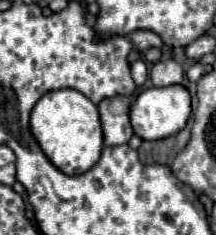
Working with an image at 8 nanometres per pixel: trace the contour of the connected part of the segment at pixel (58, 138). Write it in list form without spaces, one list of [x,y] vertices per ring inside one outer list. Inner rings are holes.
[[[53,90],[41,96],[31,110],[31,134],[43,154],[63,174],[83,174],[97,164],[103,150],[103,132],[97,106],[77,90]]]

